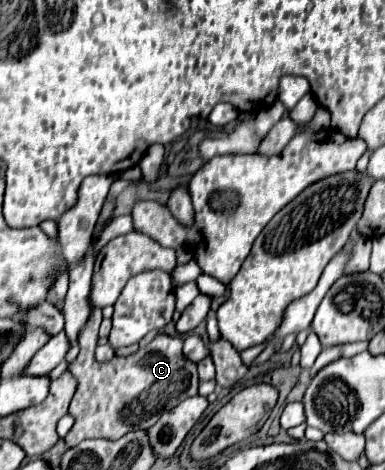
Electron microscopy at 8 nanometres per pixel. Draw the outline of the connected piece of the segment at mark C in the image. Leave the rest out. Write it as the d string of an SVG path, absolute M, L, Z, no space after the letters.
M93 308L89 322L79 336L81 352L69 364L69 372L77 380L77 390L69 406L69 414L75 418L75 424L65 436L65 444L69 448L85 438L119 438L135 428L147 428L147 424L155 424L161 414L171 410L175 404L183 402L185 398L197 396L199 390L197 364L183 356L183 336L157 334L151 344L139 348L127 358L117 356L109 362L97 362L95 348L99 340L99 324L101 310Z

